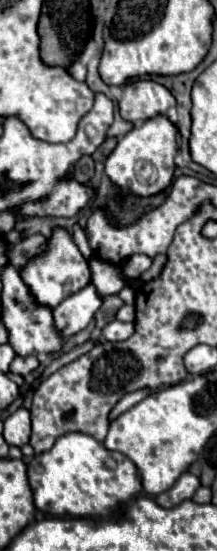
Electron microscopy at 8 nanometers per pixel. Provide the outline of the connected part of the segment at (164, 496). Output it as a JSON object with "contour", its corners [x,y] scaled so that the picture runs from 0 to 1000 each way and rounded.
{"contour":[[[848,857],[783,889],[765,889],[765,893],[747,893],[747,897],[719,900],[719,911],[747,922],[802,922],[802,918],[839,915],[848,907],[885,904],[894,893],[912,889],[912,882],[922,882],[922,871],[894,860]]]}

